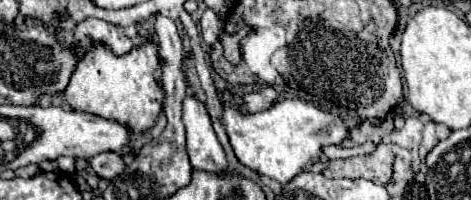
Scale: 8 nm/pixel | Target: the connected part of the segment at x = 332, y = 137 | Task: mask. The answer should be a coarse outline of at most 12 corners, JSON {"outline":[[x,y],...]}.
{"outline":[[225,91],[237,159],[279,183],[341,145],[345,119],[301,99],[241,115]]}

